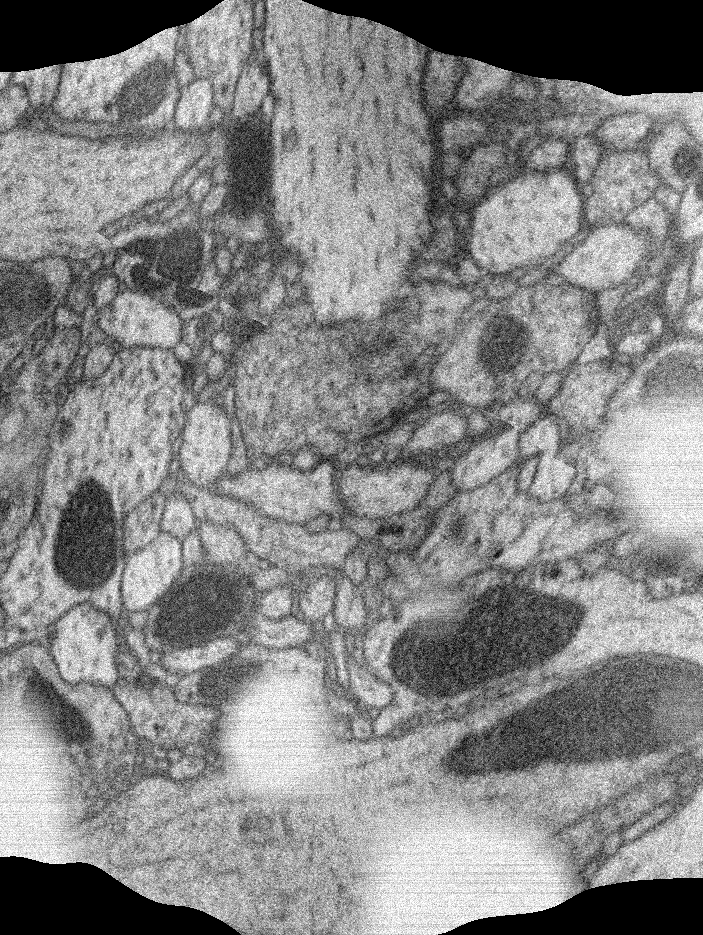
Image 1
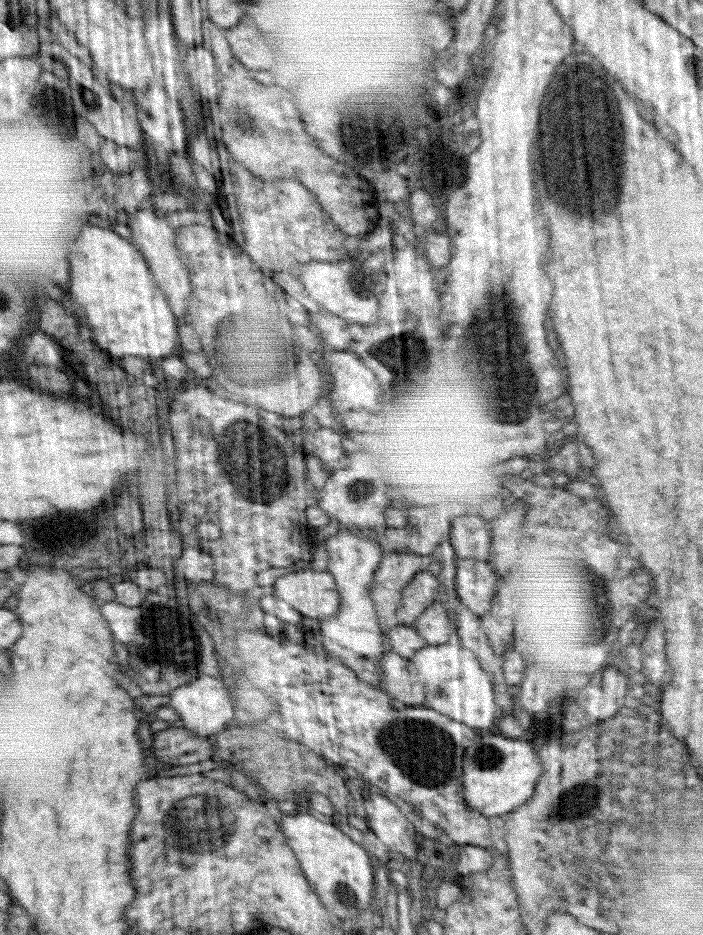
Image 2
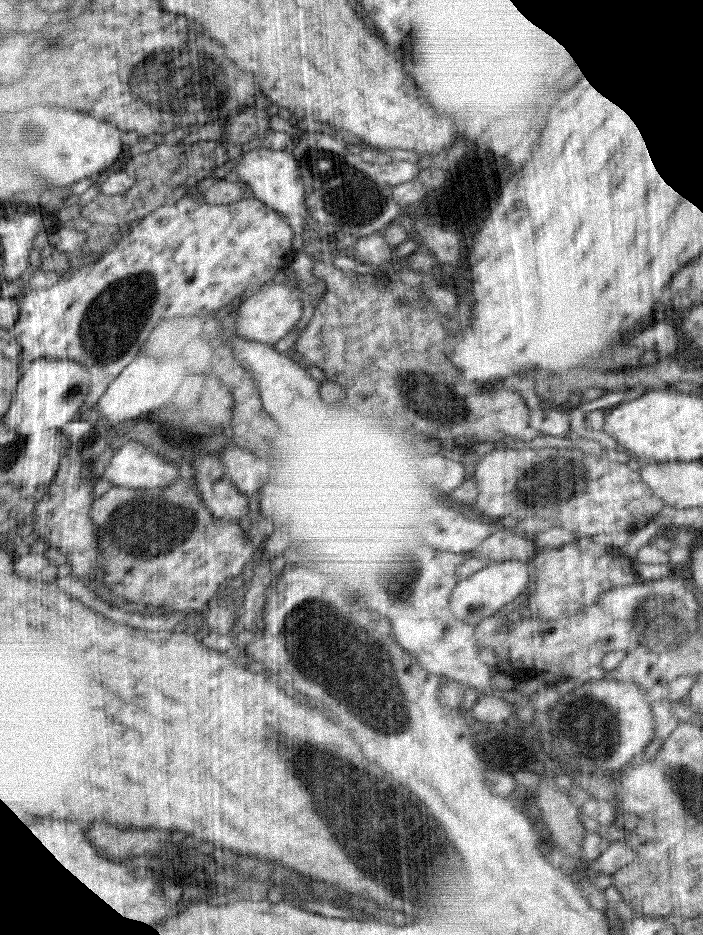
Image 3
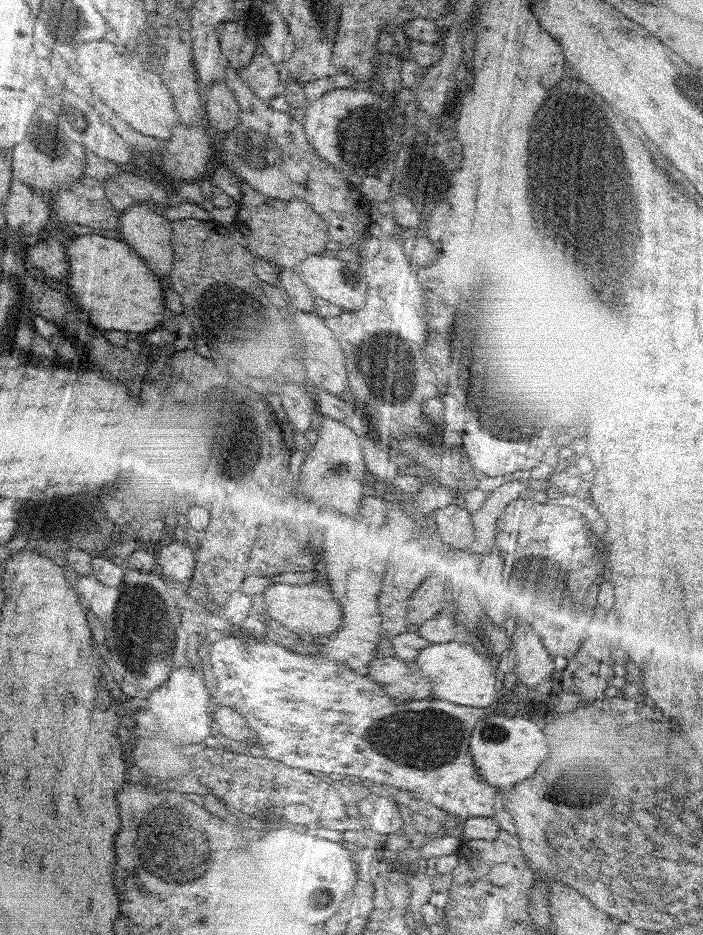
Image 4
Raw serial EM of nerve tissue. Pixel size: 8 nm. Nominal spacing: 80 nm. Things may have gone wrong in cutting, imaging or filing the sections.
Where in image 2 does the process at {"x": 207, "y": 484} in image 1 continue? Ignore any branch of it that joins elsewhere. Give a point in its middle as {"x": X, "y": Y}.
{"x": 312, "y": 592}

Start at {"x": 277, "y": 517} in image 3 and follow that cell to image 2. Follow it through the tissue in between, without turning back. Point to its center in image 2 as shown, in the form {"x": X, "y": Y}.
{"x": 470, "y": 536}

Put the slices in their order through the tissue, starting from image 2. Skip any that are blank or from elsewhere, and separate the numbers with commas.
2, 4, 3, 1

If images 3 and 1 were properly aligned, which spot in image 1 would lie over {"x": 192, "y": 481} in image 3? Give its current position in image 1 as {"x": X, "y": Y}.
{"x": 235, "y": 637}

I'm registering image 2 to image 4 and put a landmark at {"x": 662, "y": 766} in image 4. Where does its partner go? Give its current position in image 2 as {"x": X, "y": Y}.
{"x": 662, "y": 781}

